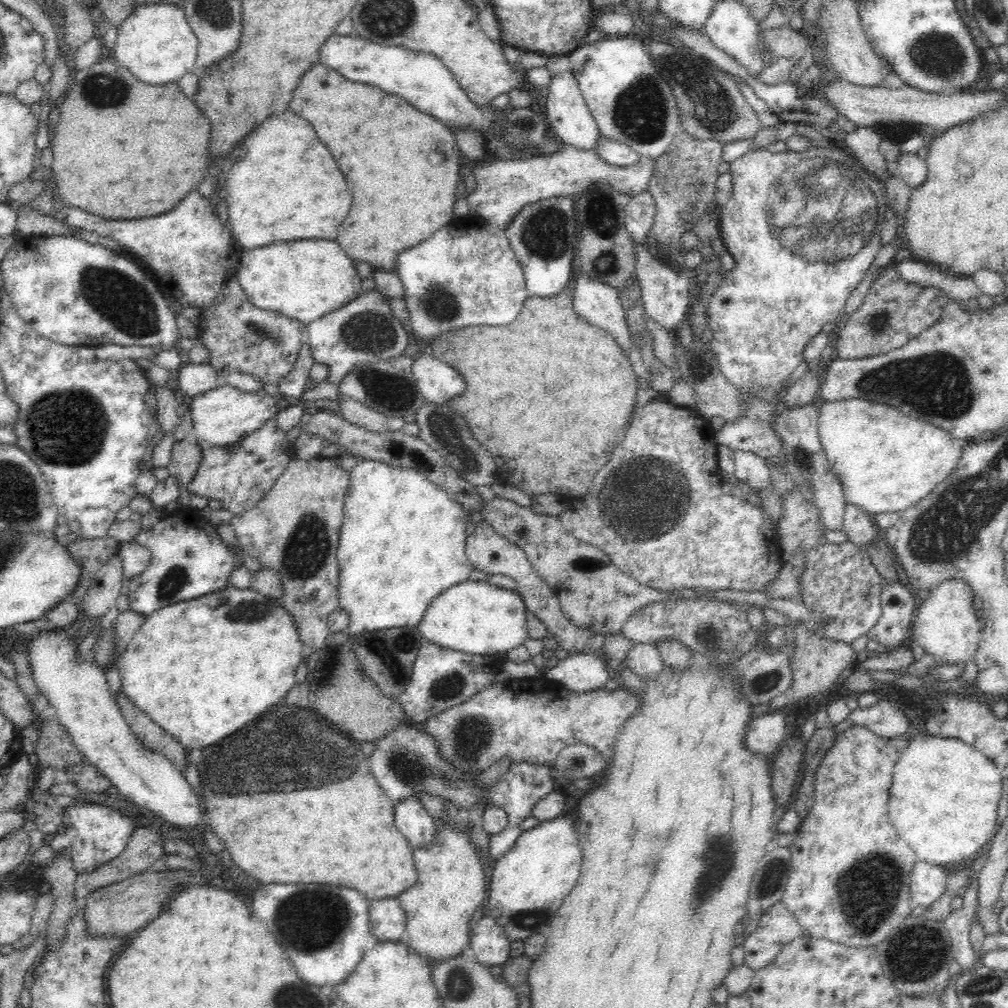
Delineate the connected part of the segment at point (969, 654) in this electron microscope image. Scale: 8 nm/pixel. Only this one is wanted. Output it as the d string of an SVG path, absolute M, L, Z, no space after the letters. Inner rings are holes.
M954 578L938 584L915 612L910 642L922 646L925 654L930 654L940 664L958 666L972 662L982 640L980 618L972 605L973 596L971 588L961 580Z

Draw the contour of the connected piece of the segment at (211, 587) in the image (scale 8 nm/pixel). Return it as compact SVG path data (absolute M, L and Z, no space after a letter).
M164 516L147 531L135 534L131 542L151 552L148 568L138 576L123 577L121 582L121 594L126 596L129 609L143 617L170 604L192 600L224 588L229 582L232 567L241 563L240 552L233 554L226 549L214 525L206 522L198 528L184 516Z

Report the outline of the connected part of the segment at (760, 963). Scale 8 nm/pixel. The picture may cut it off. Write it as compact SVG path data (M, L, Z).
M779 901L769 906L759 918L756 932L747 938L741 946L742 964L748 965L752 970L766 966L784 948L785 944L792 942L803 933L794 915Z

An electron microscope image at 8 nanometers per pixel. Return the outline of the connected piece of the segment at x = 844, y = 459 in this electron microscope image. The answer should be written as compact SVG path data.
M863 399L825 403L820 408L817 433L828 457L830 470L842 485L845 500L856 504L870 516L882 512L901 513L906 508L914 506L954 472L962 456L962 448L966 444L963 440L954 440L948 432L940 428L934 428L922 420L908 418L896 408L888 408L886 404Z

